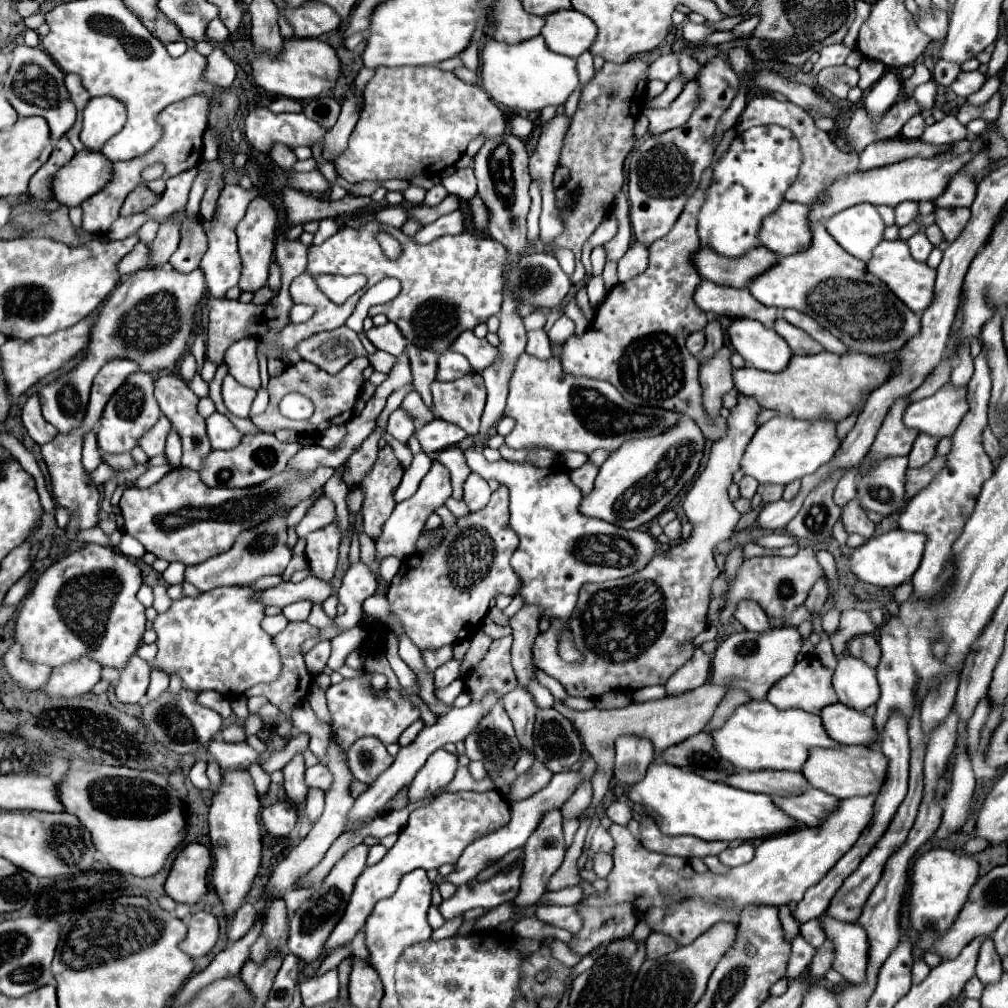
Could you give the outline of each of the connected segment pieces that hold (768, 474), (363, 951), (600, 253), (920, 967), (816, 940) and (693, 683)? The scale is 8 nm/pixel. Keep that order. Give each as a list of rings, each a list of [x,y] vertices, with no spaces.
[[[775,416],[757,428],[743,454],[741,470],[757,478],[759,484],[789,484],[829,464],[839,450],[839,444],[837,426],[831,418],[799,420],[791,416]]]
[[[359,932],[351,943],[353,949],[353,955],[358,958],[363,958],[369,962],[369,952],[365,945],[365,935],[363,932]]]
[[[603,246],[594,248],[590,255],[592,263],[592,275],[601,275],[606,263],[606,253]]]
[[[923,958],[915,960],[915,964],[913,964],[913,984],[921,982],[929,972],[931,972],[931,968],[927,966],[927,962]]]
[[[819,918],[801,924],[801,934],[803,934],[805,940],[807,940],[809,944],[813,944],[815,948],[819,948],[819,946],[825,942],[825,930],[823,930]]]
[[[701,646],[695,648],[691,660],[679,668],[665,684],[667,694],[683,694],[697,686],[703,686],[711,678],[711,654],[703,652]]]

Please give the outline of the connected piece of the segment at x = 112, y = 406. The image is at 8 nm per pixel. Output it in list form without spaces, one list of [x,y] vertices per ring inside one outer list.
[[[147,372],[131,374],[125,386],[121,386],[121,390],[113,394],[113,398],[103,410],[97,430],[97,444],[103,454],[131,452],[139,444],[139,438],[145,436],[159,418],[161,418],[161,410],[153,398],[153,378]]]

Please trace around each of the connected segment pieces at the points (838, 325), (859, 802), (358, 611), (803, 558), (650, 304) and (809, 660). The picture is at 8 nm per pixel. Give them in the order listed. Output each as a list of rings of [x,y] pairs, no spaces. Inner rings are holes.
[[[821,222],[811,224],[813,242],[807,250],[779,256],[777,262],[753,278],[747,290],[765,306],[793,308],[813,316],[825,330],[841,338],[851,350],[861,354],[897,352],[905,346],[907,338],[919,332],[921,318],[911,312],[893,292],[879,282],[877,276],[867,272],[865,262],[847,254],[825,230]]]
[[[875,794],[841,800],[841,804],[827,814],[821,826],[815,828],[815,832],[813,828],[795,828],[769,836],[757,846],[751,862],[737,866],[723,876],[713,872],[697,874],[689,866],[687,858],[649,852],[631,836],[627,828],[611,824],[609,834],[615,840],[615,848],[611,852],[613,870],[607,876],[609,886],[599,896],[587,896],[585,902],[589,906],[607,906],[629,900],[641,920],[645,920],[655,932],[673,936],[681,946],[689,944],[717,922],[739,922],[739,908],[743,904],[781,906],[789,904],[791,900],[799,902],[805,890],[815,886],[857,842],[873,818],[873,802]],[[717,898],[733,900],[735,908],[727,910],[713,906]]]
[[[363,562],[351,564],[351,568],[347,570],[347,574],[343,578],[343,584],[341,584],[341,588],[337,592],[339,602],[347,608],[347,612],[343,616],[335,618],[335,622],[337,622],[335,628],[325,628],[325,630],[321,630],[321,636],[317,640],[305,642],[303,652],[311,650],[319,640],[331,640],[333,636],[339,634],[341,628],[347,630],[347,628],[357,626],[359,620],[361,620],[361,614],[363,614],[363,602],[369,596],[373,596],[375,586],[377,586],[375,576],[371,574],[371,570]]]
[[[813,546],[799,548],[799,552],[791,558],[781,558],[781,556],[749,558],[743,562],[743,566],[731,586],[731,592],[727,594],[727,606],[723,610],[721,622],[727,622],[731,618],[733,610],[741,598],[751,598],[751,600],[759,602],[759,606],[763,606],[767,616],[787,618],[793,608],[797,608],[799,604],[805,602],[811,586],[823,576],[825,576],[825,570],[817,562],[817,548],[813,548]]]
[[[697,188],[695,194],[689,198],[685,210],[681,212],[679,220],[675,226],[653,242],[649,246],[649,266],[639,278],[633,278],[633,282],[617,284],[605,298],[603,306],[597,308],[593,322],[589,324],[587,332],[583,336],[571,336],[563,344],[563,366],[571,374],[581,374],[581,376],[593,376],[597,380],[611,382],[621,394],[631,394],[631,402],[637,406],[661,406],[661,408],[671,408],[671,410],[681,410],[683,416],[689,416],[697,422],[705,438],[709,440],[719,440],[727,434],[727,422],[725,418],[717,418],[717,426],[709,426],[705,422],[705,414],[701,410],[701,386],[699,386],[699,364],[693,354],[687,352],[685,340],[691,332],[705,330],[707,326],[707,314],[701,312],[695,302],[693,302],[693,290],[701,282],[699,274],[691,266],[689,258],[697,248],[701,246],[699,234],[697,234],[697,216],[701,206],[705,204],[705,190]]]
[[[805,656],[795,664],[791,674],[773,684],[773,688],[767,692],[767,700],[781,710],[801,708],[805,712],[819,714],[823,706],[837,702],[831,676],[833,672],[815,656]]]

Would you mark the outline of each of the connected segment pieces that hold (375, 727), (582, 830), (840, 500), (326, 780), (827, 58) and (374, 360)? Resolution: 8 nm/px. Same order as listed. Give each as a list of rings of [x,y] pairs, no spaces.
[[[369,674],[359,676],[359,678],[345,678],[339,684],[333,684],[327,690],[327,704],[333,716],[333,730],[335,730],[335,738],[337,744],[341,746],[341,750],[347,754],[347,750],[351,748],[351,744],[363,736],[373,736],[379,738],[385,746],[397,742],[397,738],[401,736],[401,732],[405,728],[409,728],[415,720],[421,718],[421,710],[405,696],[419,696],[421,684],[415,682],[415,686],[411,688],[403,688],[403,690],[375,690],[371,686],[371,678]]]
[[[581,820],[581,826],[575,834],[575,840],[573,844],[567,848],[567,854],[565,854],[565,860],[561,864],[561,870],[557,870],[549,882],[547,882],[547,890],[561,890],[565,886],[575,886],[579,884],[579,872],[577,872],[577,858],[581,856],[581,850],[583,850],[583,842],[585,842],[585,834],[587,834],[587,828],[589,828],[591,822],[587,820]]]
[[[847,470],[847,474],[839,480],[835,488],[835,504],[845,506],[849,500],[857,496],[857,486],[855,486],[855,470]]]
[[[319,762],[319,764],[311,766],[311,768],[307,768],[305,782],[307,782],[307,786],[329,790],[331,788],[331,782],[333,782],[333,776],[331,776],[329,768],[323,762]]]
[[[843,42],[841,44],[833,44],[833,46],[825,46],[819,52],[819,60],[815,62],[815,66],[809,72],[809,76],[817,76],[827,66],[841,66],[841,64],[845,64],[845,58],[849,56],[849,52],[851,52],[851,48],[847,48]]]
[[[375,352],[375,356],[369,356],[369,360],[371,360],[371,366],[377,372],[383,372],[383,374],[389,374],[391,372],[391,366],[397,362],[395,356],[385,354],[385,352]]]

